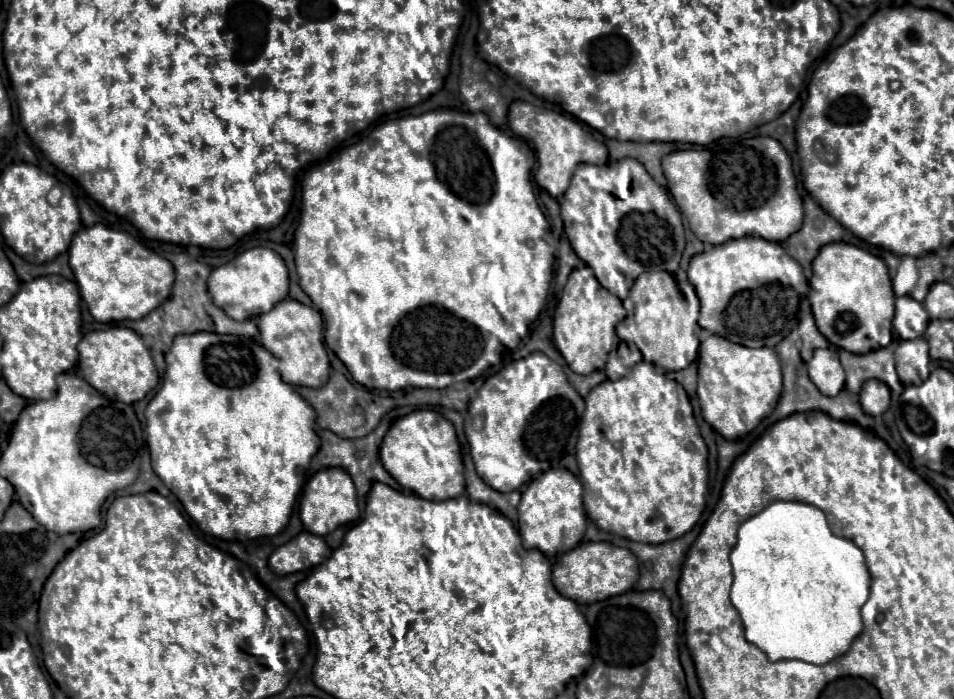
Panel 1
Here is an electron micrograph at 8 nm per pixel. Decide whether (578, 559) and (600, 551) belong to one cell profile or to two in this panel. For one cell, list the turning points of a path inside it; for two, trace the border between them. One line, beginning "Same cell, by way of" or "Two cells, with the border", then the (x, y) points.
Same cell, by way of (582, 549)

